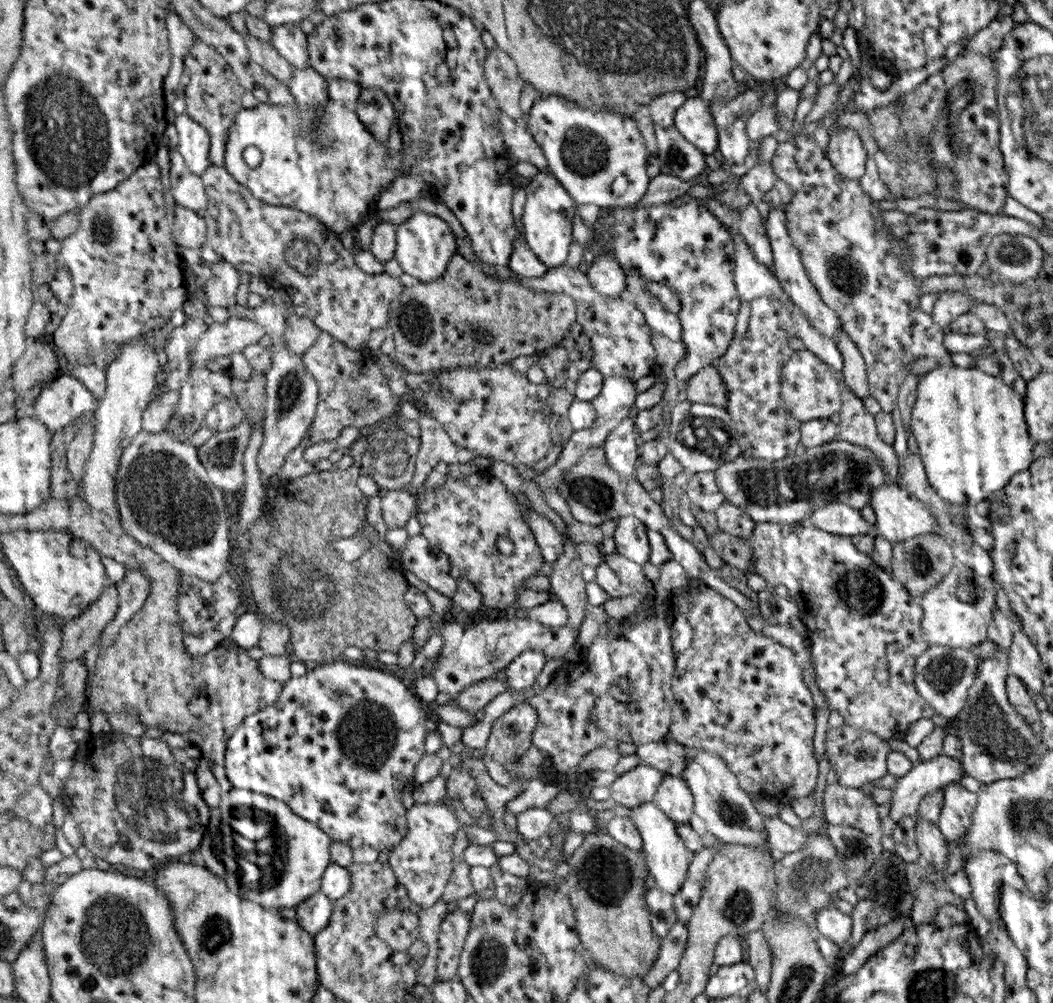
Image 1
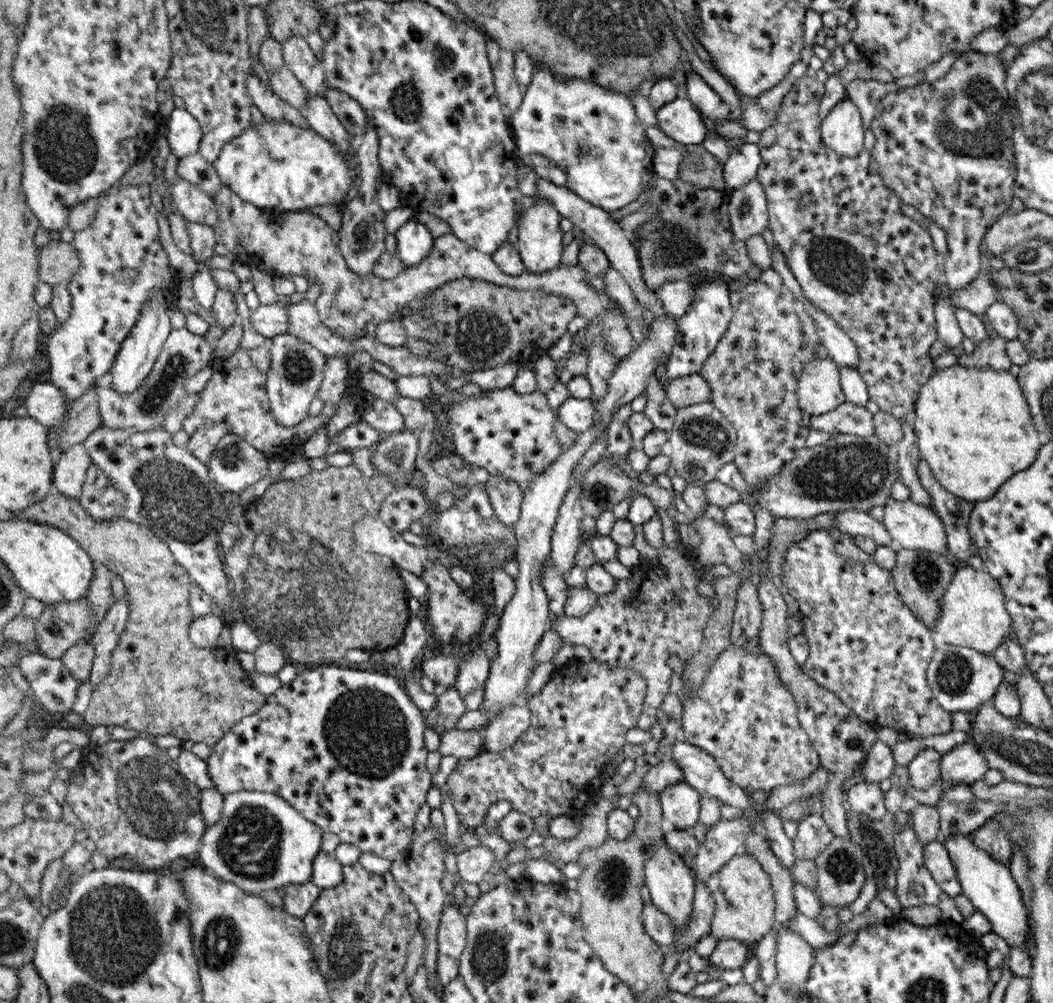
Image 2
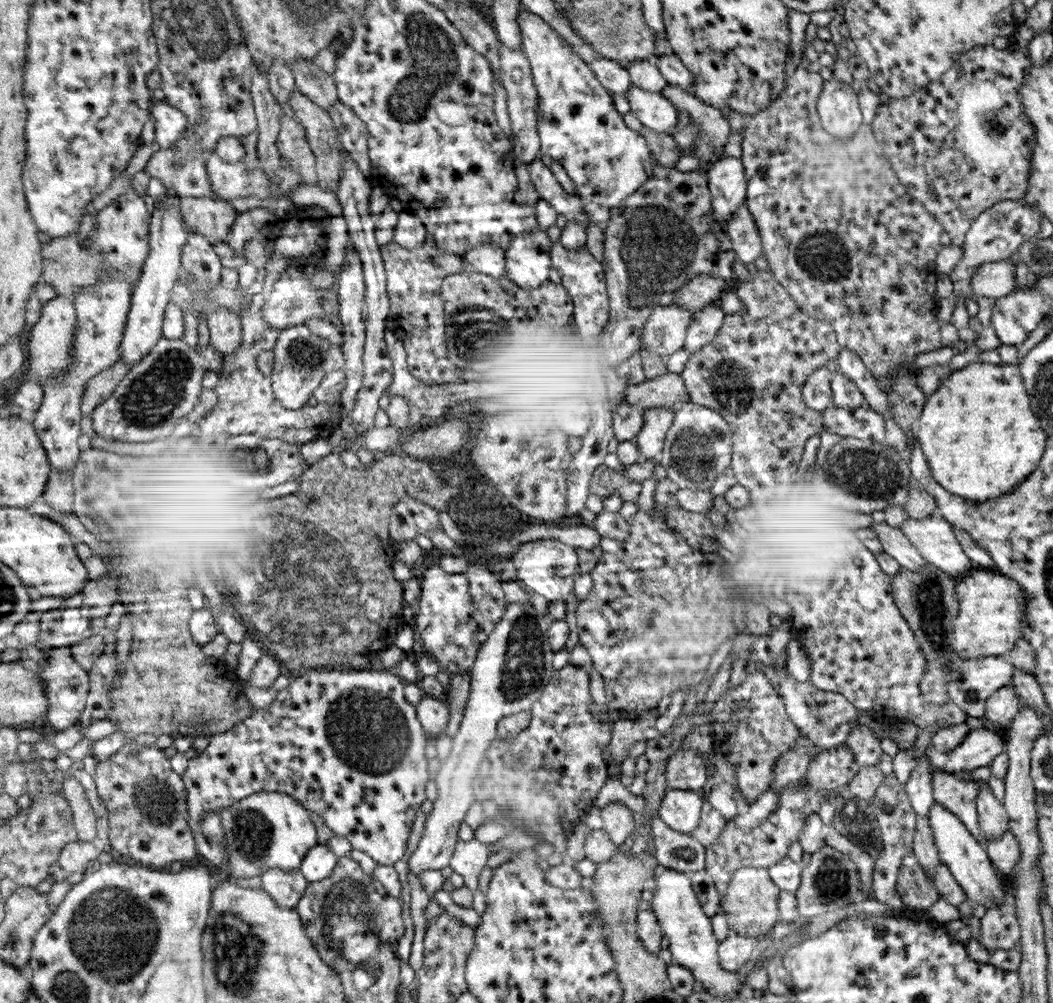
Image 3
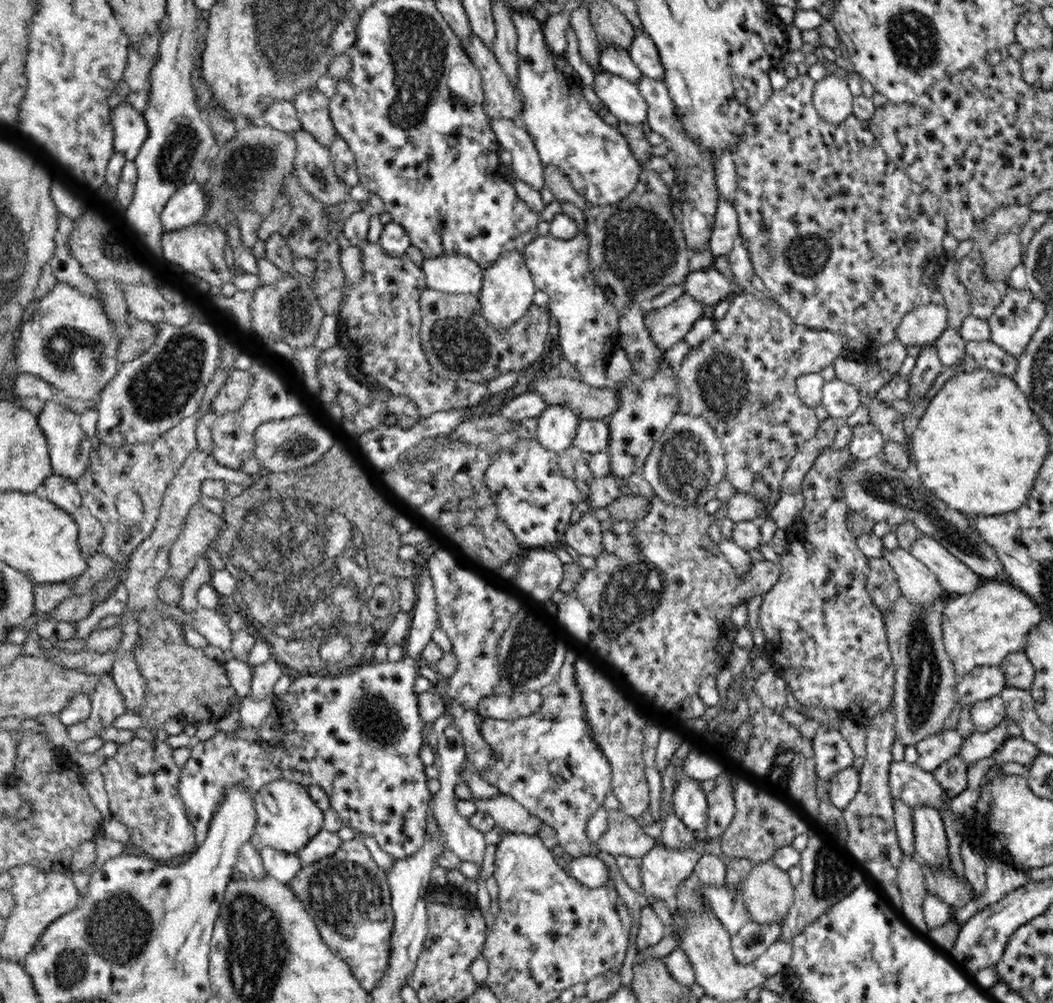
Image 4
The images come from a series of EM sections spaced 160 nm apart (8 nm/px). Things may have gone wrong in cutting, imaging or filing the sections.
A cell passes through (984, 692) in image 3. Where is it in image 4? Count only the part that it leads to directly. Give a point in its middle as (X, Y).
(986, 683)

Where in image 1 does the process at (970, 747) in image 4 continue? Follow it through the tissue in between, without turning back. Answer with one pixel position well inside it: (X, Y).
(934, 775)

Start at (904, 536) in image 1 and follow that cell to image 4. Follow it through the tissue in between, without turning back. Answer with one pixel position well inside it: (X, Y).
(956, 577)

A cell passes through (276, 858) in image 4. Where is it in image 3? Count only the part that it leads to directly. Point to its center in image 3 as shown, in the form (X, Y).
(287, 887)

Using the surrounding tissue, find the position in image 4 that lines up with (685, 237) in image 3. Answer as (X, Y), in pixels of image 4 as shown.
(681, 242)

